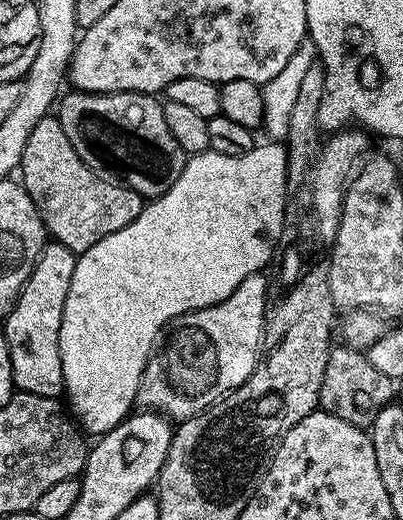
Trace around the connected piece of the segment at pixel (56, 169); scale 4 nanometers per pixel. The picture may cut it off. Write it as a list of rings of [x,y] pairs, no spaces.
[[[48,114],[41,118],[41,122],[37,122],[33,134],[29,134],[29,143],[25,145],[25,154],[21,158],[19,168],[21,173],[23,172],[23,188],[29,198],[33,198],[48,237],[76,254],[82,254],[85,250],[97,246],[101,238],[109,238],[109,234],[117,234],[117,230],[125,230],[125,226],[129,226],[129,222],[133,222],[133,218],[141,214],[145,203],[144,196],[137,194],[137,190],[129,190],[124,184],[114,184],[89,170],[89,166],[81,162],[77,150],[73,150],[73,142],[69,142],[65,130],[61,130],[61,122],[55,114]]]

